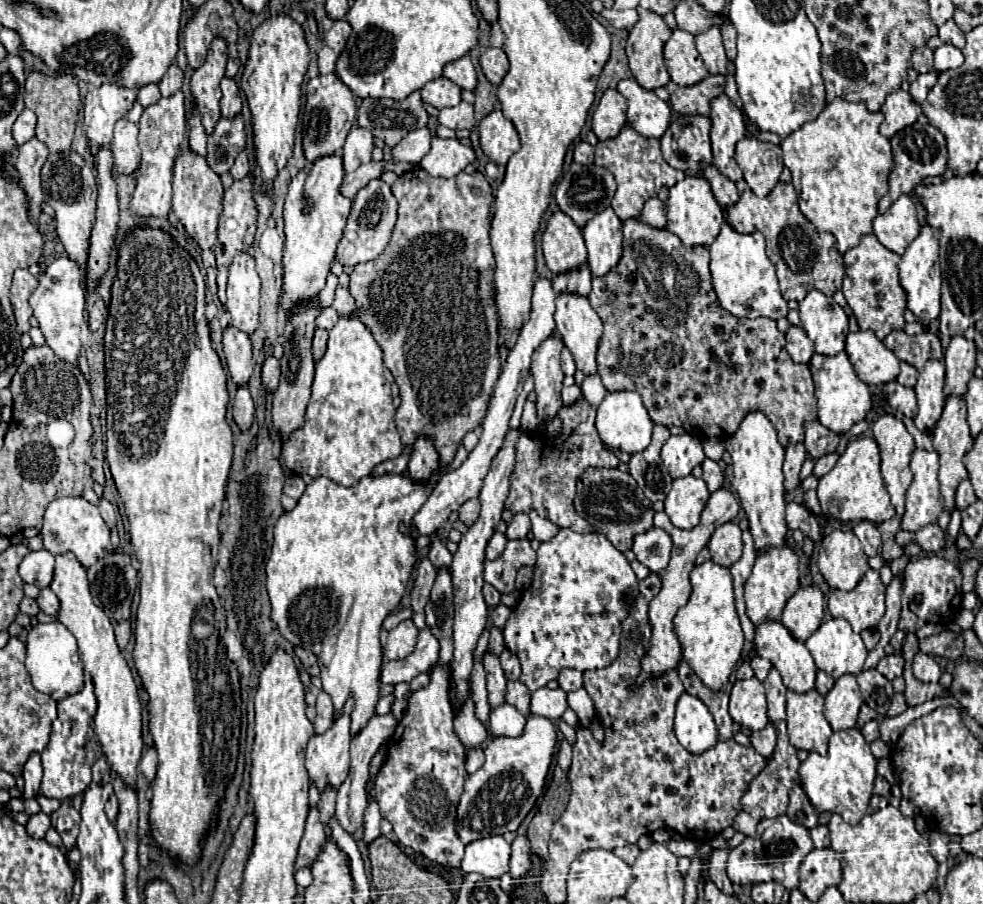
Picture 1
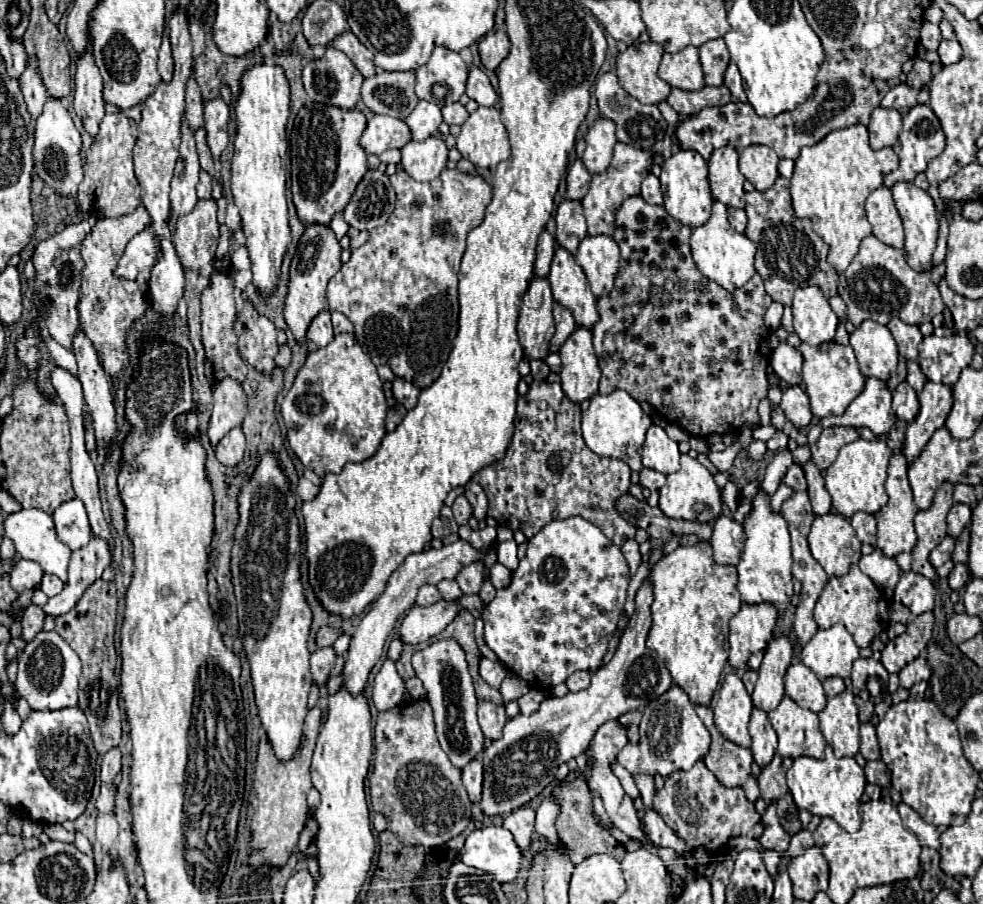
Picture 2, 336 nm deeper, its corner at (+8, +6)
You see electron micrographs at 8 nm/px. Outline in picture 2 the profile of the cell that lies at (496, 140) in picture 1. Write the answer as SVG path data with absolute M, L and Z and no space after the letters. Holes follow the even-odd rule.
M478 107L456 137L458 151L478 169L494 169L510 157L510 143L496 107Z

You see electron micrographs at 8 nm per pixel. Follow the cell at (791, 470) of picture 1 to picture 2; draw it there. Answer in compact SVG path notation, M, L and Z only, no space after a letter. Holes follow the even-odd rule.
M794 385L794 387L788 387L782 395L782 401L780 401L780 407L782 411L786 413L786 417L798 427L798 429L804 429L810 425L812 421L812 411L810 411L810 403L808 403L808 395L806 391L800 387L800 385Z

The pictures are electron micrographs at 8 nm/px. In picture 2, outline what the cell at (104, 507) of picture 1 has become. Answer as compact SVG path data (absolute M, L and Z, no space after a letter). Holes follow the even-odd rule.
M92 537L86 547L74 551L70 559L70 567L68 567L66 587L62 589L60 595L48 599L48 603L42 607L44 615L60 617L68 613L78 603L78 599L84 595L84 591L96 579L100 579L102 571L110 565L110 561L112 557L110 557L108 543L98 537Z

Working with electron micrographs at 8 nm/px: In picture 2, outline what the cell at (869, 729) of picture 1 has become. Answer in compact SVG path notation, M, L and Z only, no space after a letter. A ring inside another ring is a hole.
M862 723L860 725L860 753L866 761L880 759L880 747L876 739L876 729L872 723Z

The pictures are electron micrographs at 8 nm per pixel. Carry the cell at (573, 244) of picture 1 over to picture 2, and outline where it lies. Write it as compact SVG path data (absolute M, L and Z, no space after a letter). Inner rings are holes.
M556 247L548 279L552 285L554 299L572 313L576 325L592 329L598 321L596 299L590 291L584 271L576 265L572 253L562 247Z

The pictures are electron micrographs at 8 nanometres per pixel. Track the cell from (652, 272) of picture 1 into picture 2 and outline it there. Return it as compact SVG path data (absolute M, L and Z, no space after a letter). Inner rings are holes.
M628 197L622 207L616 213L616 221L614 221L614 241L620 247L620 271L614 283L614 289L610 295L598 299L598 313L600 313L600 321L594 325L592 335L594 335L594 351L602 369L602 379L600 379L600 393L612 393L614 389L624 389L628 391L636 401L648 401L668 423L678 423L680 427L684 427L692 437L710 437L714 433L718 435L726 435L726 433L734 433L738 431L744 423L750 423L754 427L758 427L758 413L756 407L760 403L760 399L766 397L768 393L768 377L766 377L766 367L770 361L770 347L768 347L768 327L764 325L764 311L766 307L772 303L770 295L764 291L762 285L762 277L758 273L754 273L754 277L742 287L742 289L734 289L734 291L726 291L722 289L718 283L710 281L708 277L704 277L690 255L690 233L692 229L688 225L682 225L680 221L674 221L674 217L670 217L664 209L664 205L648 205L642 197Z

